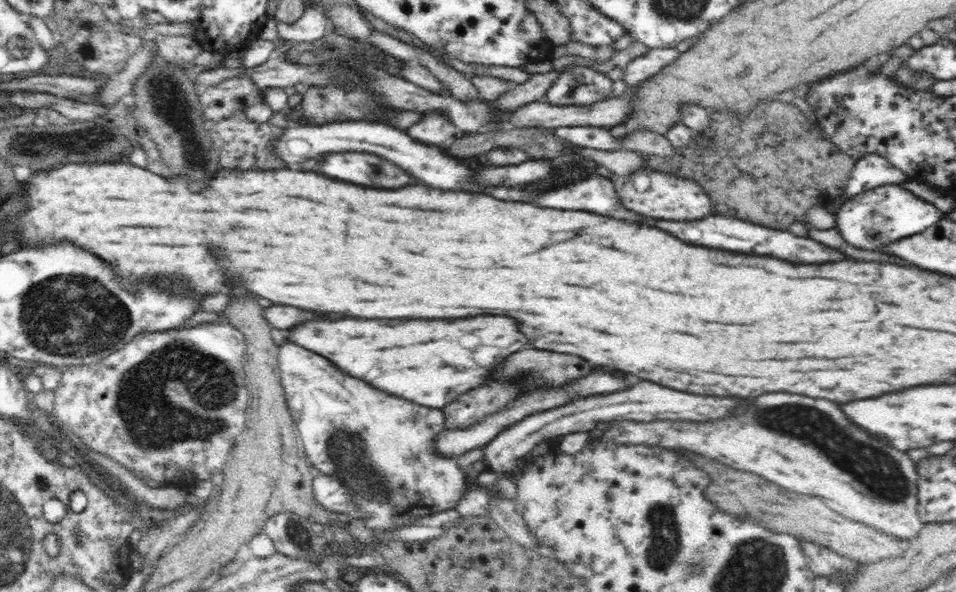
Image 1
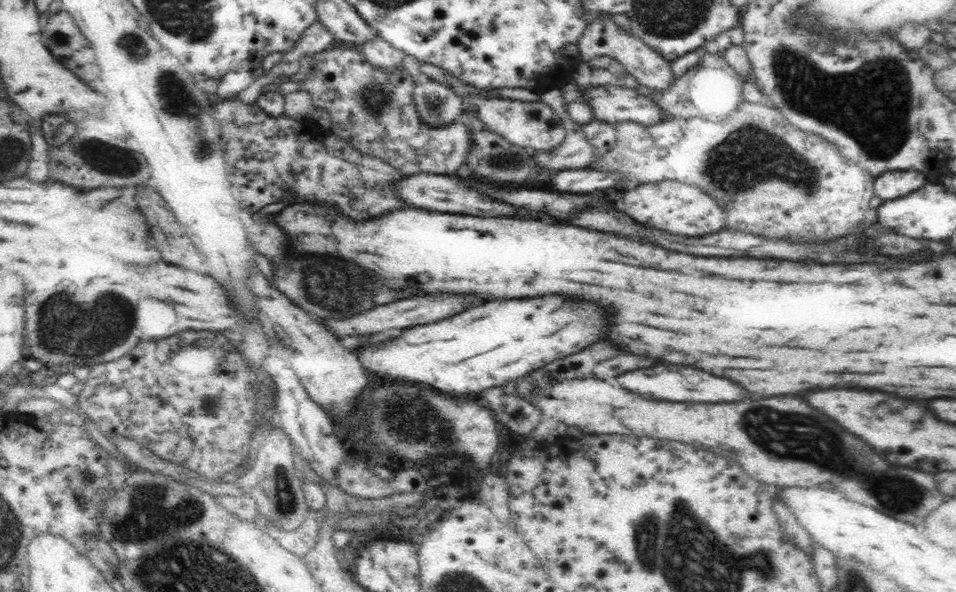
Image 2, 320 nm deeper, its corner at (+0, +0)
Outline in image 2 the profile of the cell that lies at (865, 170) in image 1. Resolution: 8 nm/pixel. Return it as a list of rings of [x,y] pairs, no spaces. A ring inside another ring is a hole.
[[[912,169],[908,172],[886,172],[884,178],[880,176],[874,180],[877,202],[907,196],[910,192],[922,188],[926,184],[926,178],[926,174]]]

